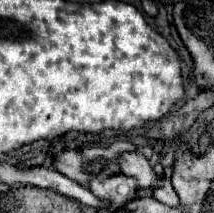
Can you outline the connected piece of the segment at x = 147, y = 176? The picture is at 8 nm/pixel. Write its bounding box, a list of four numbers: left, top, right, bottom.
[119,152,159,188]

